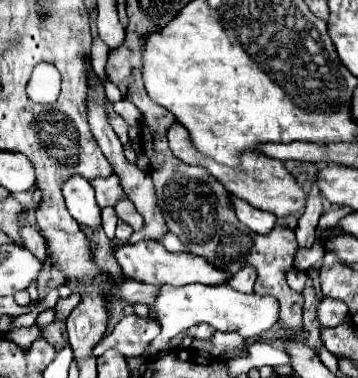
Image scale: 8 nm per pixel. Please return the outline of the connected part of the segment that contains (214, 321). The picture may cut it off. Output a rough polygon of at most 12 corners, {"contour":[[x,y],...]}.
{"contour":[[162,285],[152,305],[163,356],[182,329],[208,323],[258,337],[278,323],[278,299],[230,285]]}

